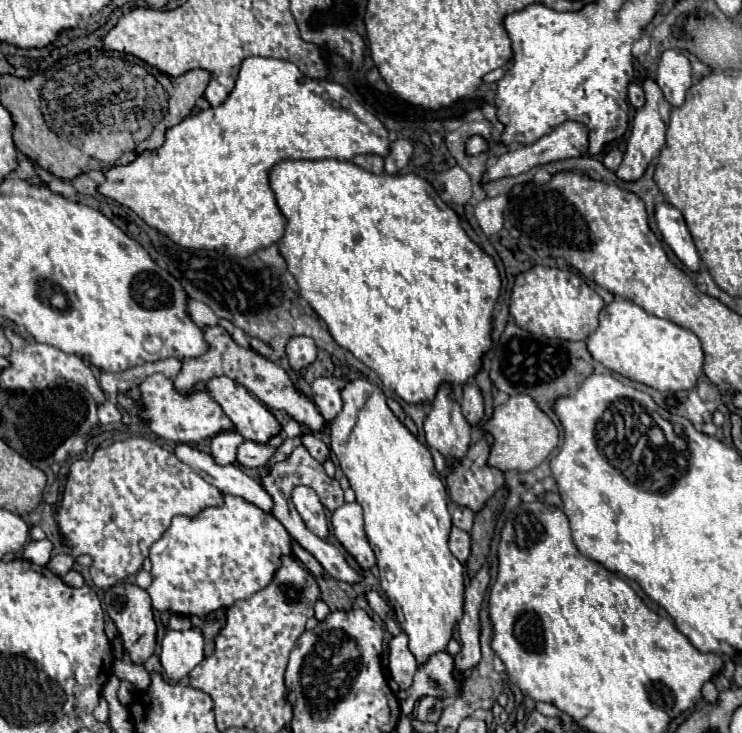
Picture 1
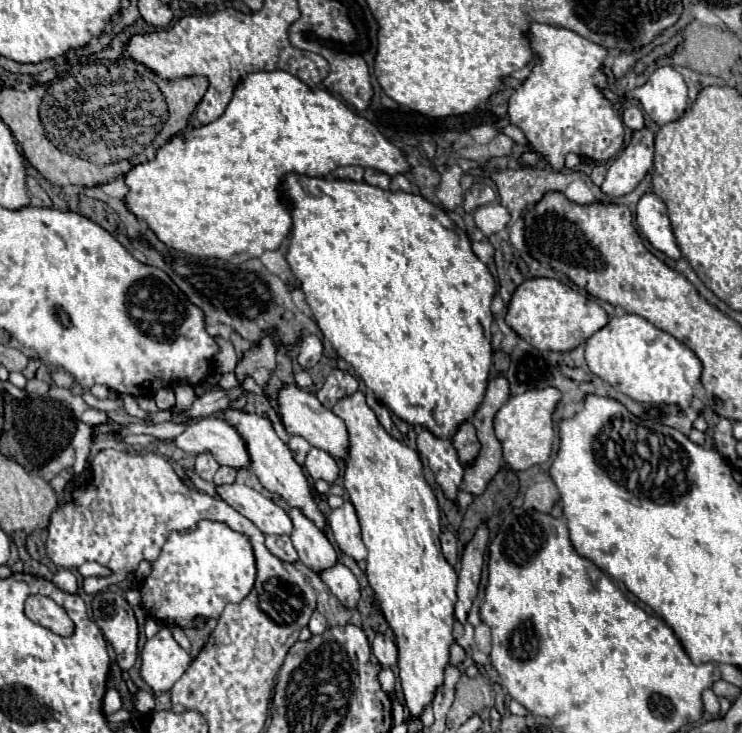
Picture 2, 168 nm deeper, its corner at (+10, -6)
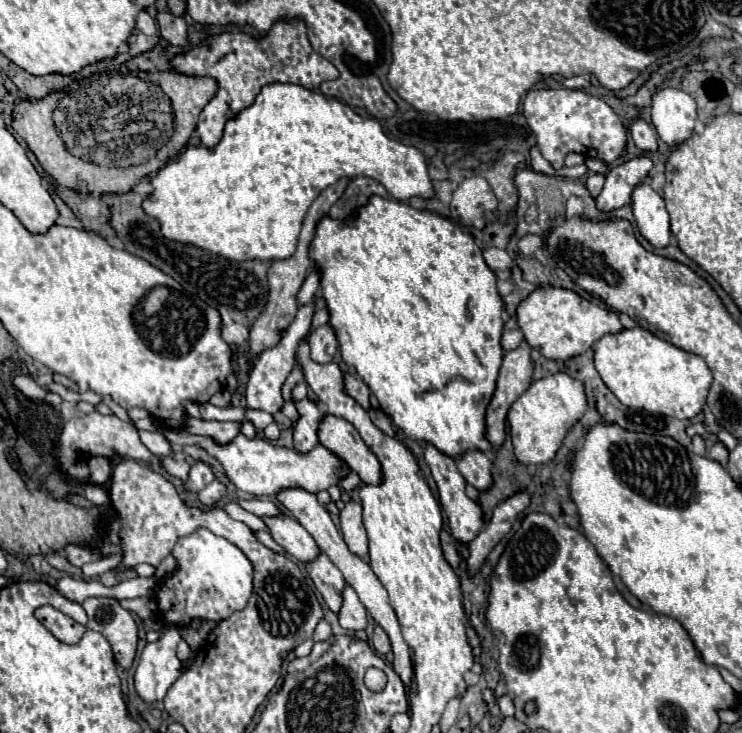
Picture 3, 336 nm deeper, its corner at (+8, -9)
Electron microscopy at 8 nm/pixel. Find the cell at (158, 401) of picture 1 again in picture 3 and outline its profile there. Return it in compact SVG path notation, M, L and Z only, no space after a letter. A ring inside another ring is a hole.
M238 434L230 444L226 446L218 446L214 440L204 438L204 436L192 436L192 444L208 450L214 458L218 458L226 470L226 476L230 478L230 482L248 494L254 496L276 496L278 492L286 490L286 488L302 488L306 492L320 492L320 490L328 490L332 484L340 484L342 478L346 478L352 468L334 452L330 452L328 448L324 448L322 444L316 444L308 454L300 454L300 452L292 452L284 446L276 446L264 438L246 438L244 434ZM288 452L288 464L282 464L282 454Z

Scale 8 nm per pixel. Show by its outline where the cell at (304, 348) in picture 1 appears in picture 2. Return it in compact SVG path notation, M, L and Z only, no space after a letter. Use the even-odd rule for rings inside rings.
M308 335L302 339L302 345L298 349L298 363L302 369L314 367L322 357L322 343L316 335Z

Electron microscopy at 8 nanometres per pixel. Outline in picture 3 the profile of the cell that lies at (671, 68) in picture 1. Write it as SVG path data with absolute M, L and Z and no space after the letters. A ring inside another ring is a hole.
M664 88L652 98L652 124L658 136L672 148L694 134L696 102L680 88Z

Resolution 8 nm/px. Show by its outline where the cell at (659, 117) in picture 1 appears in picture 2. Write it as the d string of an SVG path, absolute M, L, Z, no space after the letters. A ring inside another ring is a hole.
M642 127L632 133L632 141L622 149L618 159L608 167L606 179L600 189L610 197L622 197L644 179L652 167L654 155L654 131Z

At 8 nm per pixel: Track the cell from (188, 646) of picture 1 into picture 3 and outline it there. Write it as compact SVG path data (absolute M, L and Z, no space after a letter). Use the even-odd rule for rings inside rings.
M168 626L158 642L146 644L142 650L134 674L134 688L144 702L152 704L156 700L162 700L168 688L180 676L182 662L176 658L178 642L178 630L174 626Z

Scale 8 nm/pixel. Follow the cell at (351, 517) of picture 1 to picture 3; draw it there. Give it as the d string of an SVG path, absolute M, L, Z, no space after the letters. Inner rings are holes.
M350 500L344 506L344 510L340 512L340 528L342 528L342 536L350 552L354 552L360 558L366 558L368 556L368 536L362 524L362 506L358 502Z

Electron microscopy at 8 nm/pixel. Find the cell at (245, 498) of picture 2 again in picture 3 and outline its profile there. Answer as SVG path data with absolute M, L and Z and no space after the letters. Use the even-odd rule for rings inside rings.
M290 516L284 518L264 518L264 522L270 526L272 538L300 564L308 564L320 556L320 548L314 542L314 538Z

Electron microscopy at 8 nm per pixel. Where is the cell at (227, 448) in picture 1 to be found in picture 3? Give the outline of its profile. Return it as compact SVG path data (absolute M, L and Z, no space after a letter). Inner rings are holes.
M196 462L192 468L190 468L190 474L188 474L188 480L184 482L186 484L186 490L188 492L200 492L204 486L208 486L212 480L214 480L214 472L208 464L204 462Z

